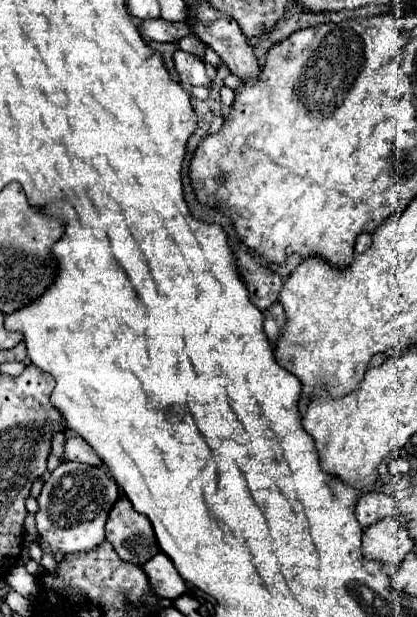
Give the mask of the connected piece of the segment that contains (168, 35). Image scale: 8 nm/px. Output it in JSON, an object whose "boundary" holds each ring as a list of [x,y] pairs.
{"boundary":[[[162,18],[140,20],[138,28],[146,38],[158,40],[158,42],[178,42],[180,38],[190,34],[190,28],[186,22],[168,22]]]}

